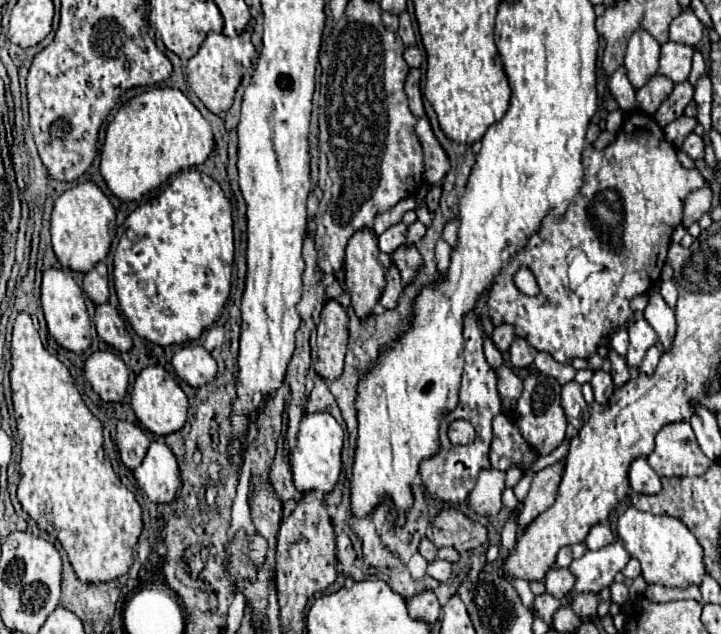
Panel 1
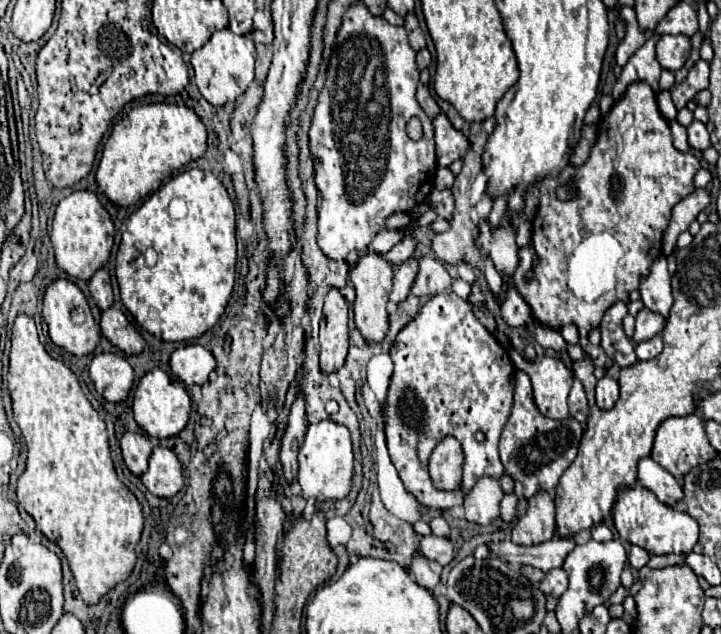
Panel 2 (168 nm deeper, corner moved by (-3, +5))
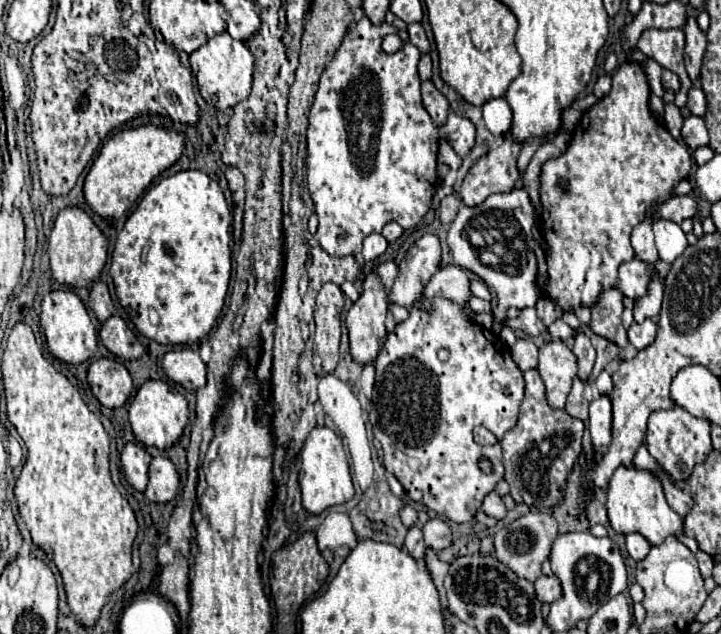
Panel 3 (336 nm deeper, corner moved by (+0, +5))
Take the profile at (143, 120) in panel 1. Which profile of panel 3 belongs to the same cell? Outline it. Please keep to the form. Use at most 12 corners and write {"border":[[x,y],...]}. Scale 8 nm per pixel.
{"border":[[143,124],[99,150],[85,200],[103,218],[127,214],[173,166],[185,136]]}

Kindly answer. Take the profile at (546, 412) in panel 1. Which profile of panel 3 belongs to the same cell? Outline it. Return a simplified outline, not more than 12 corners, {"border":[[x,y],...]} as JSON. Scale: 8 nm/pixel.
{"border":[[563,342],[539,348],[549,406],[563,410],[577,358]]}

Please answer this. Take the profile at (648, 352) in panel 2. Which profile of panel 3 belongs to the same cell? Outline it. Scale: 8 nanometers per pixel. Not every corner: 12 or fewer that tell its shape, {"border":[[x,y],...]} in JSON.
{"border":[[645,320],[627,330],[629,342],[643,350],[655,342],[657,324]]}

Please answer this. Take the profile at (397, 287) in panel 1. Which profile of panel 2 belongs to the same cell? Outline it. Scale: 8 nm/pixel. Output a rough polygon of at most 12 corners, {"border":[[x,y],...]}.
{"border":[[408,258],[394,270],[392,302],[410,294],[418,260]]}

